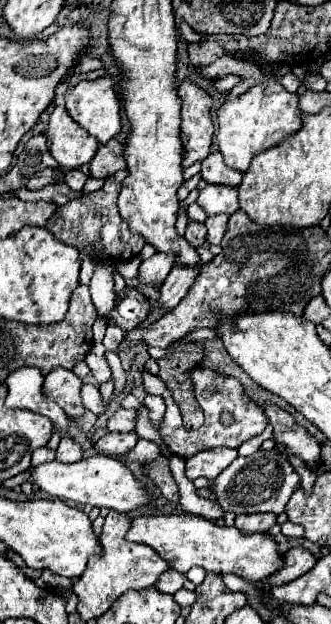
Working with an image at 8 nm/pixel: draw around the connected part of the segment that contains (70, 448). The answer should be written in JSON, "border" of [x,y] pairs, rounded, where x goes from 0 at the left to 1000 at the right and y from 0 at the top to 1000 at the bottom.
{"border":[[[187,702],[181,715],[169,721],[169,737],[187,740],[236,740],[254,734],[254,721],[242,712],[230,712],[218,702]]]}

